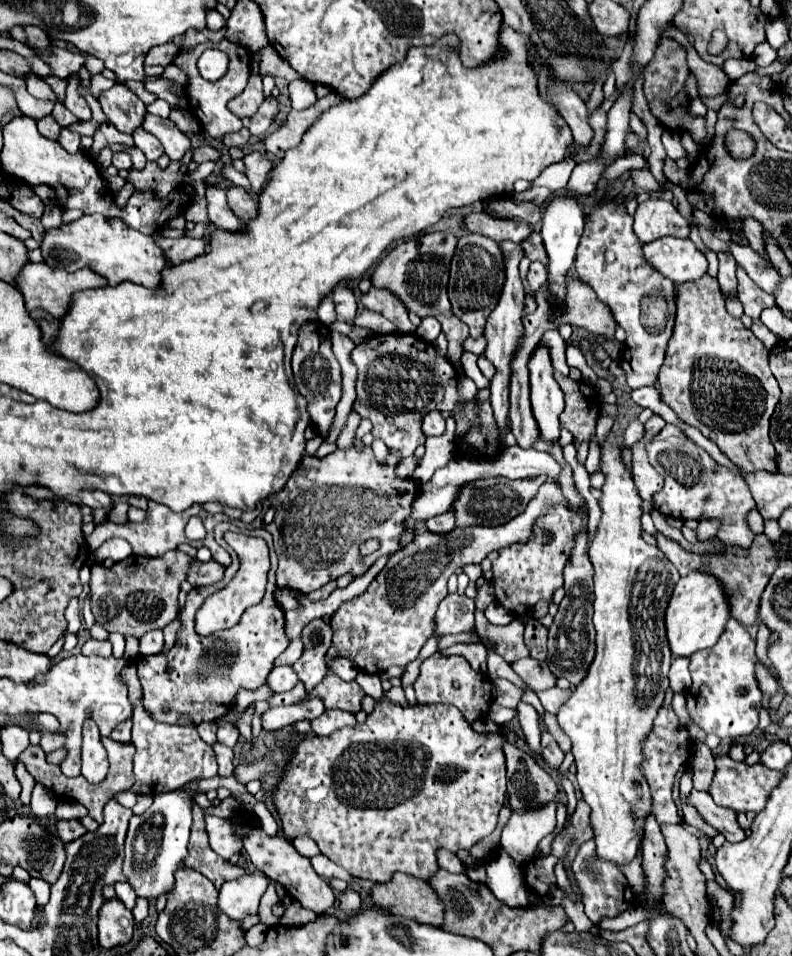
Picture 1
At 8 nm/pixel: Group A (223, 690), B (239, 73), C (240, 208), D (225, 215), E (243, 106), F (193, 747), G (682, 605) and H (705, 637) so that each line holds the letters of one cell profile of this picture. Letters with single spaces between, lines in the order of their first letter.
A
B
C
D
E
F
G H

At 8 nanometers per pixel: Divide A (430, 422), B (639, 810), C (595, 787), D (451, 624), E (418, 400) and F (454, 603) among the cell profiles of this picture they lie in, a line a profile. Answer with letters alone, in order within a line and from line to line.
A
B C
D F
E

